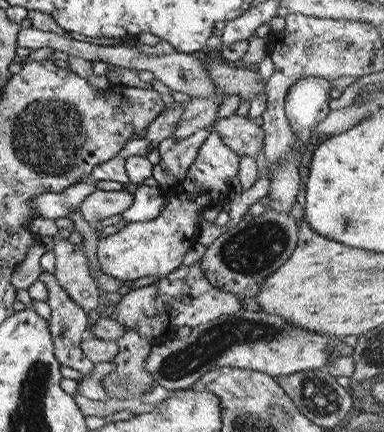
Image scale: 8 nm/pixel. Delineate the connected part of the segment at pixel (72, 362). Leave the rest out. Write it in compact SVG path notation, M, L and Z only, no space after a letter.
M42 272L38 278L46 285L48 285L48 306L51 308L50 324L50 336L52 336L54 356L61 366L68 366L68 368L74 368L78 370L84 376L88 376L94 370L94 363L84 356L80 344L82 340L87 336L88 319L87 313L74 302L70 300L70 296L62 290L62 286L57 284L56 278L49 273Z

